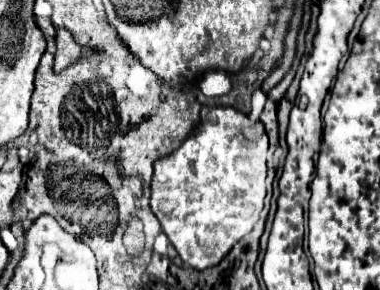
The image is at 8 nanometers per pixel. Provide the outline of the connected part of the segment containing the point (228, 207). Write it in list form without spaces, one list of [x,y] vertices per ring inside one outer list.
[[[203,108],[195,136],[187,138],[173,154],[155,162],[151,210],[185,264],[195,270],[217,266],[229,254],[233,244],[251,232],[263,210],[267,148],[269,140],[261,122],[251,122],[247,114],[237,112],[235,108]]]

